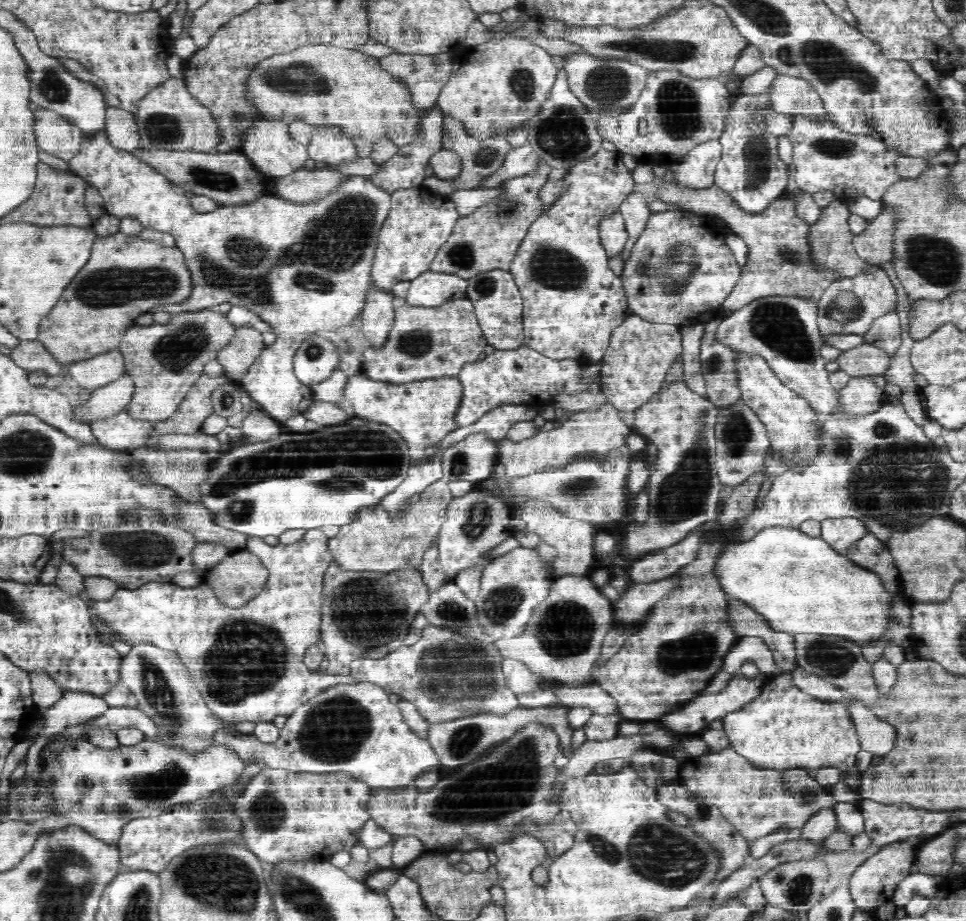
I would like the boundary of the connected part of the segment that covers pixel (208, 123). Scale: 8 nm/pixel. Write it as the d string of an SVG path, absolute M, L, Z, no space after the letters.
M172 78L160 84L140 100L140 110L136 115L136 124L141 140L141 150L149 152L212 152L224 143L224 133L216 121L212 110L204 101L188 91L188 81Z

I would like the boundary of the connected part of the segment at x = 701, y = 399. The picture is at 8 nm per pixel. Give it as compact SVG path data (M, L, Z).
M682 377L666 381L659 386L657 392L635 411L635 428L633 431L645 436L647 440L657 446L657 458L653 462L654 469L649 476L649 509L646 520L627 521L626 530L618 531L620 540L620 554L625 559L638 559L646 554L672 546L682 540L686 533L698 525L715 521L722 505L722 486L715 467L715 428L717 407L710 399L691 390Z

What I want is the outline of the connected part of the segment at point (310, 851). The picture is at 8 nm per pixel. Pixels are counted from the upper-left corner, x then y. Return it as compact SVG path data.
M280 768L262 770L230 803L240 822L238 837L261 862L275 863L282 859L330 861L338 852L350 852L359 842L362 824L370 820L365 804L370 792L364 783L348 773L295 773Z

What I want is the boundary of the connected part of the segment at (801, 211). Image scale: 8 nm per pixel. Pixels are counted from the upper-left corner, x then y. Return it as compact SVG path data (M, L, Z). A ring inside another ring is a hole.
M785 174L785 185L783 186L782 195L792 203L793 215L796 216L797 220L808 225L816 222L821 208L816 204L811 192L800 188L796 177L792 174Z

